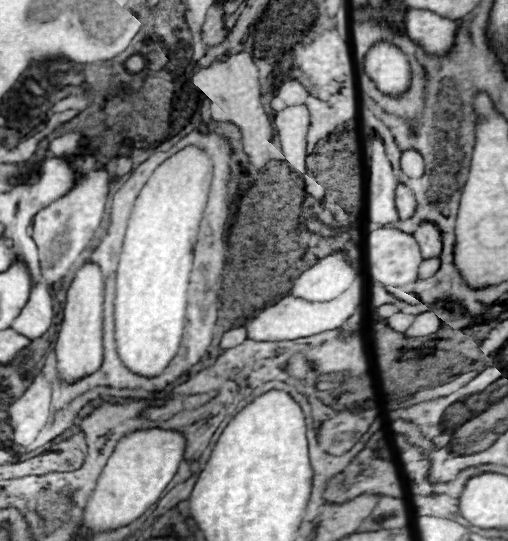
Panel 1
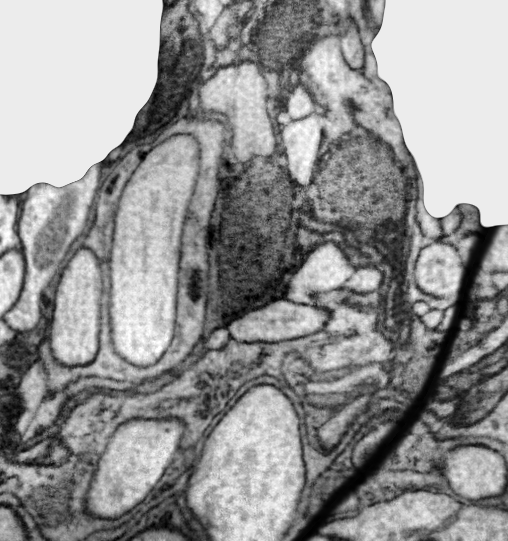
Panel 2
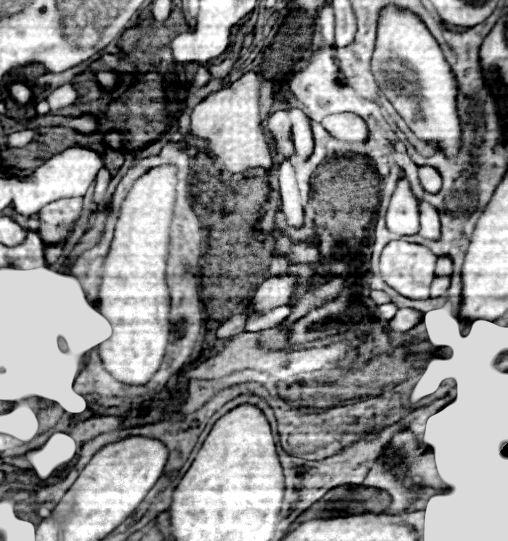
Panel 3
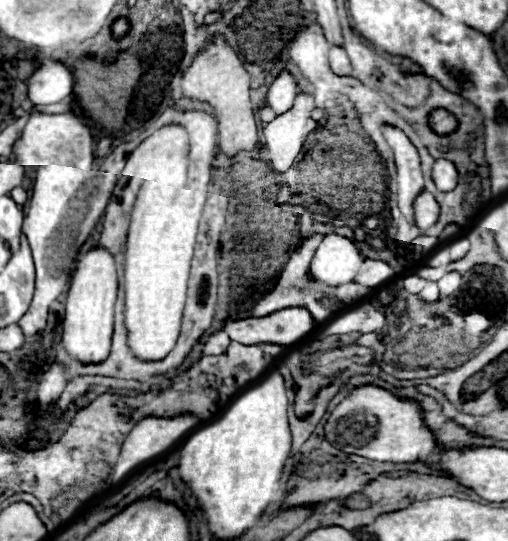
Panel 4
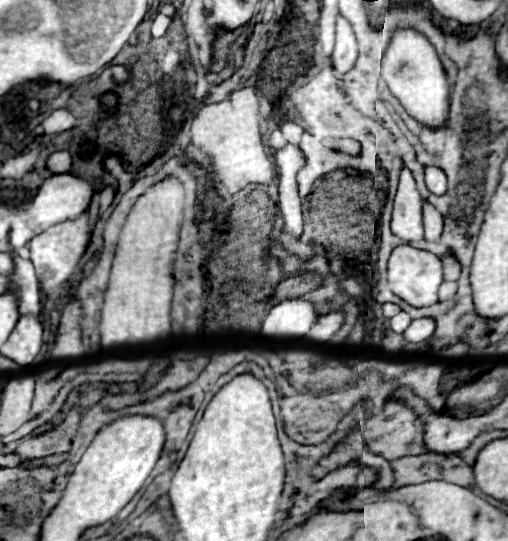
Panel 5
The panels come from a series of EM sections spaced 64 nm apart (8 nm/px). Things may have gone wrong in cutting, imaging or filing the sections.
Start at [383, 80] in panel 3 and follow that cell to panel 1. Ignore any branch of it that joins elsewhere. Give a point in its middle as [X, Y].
[386, 65]

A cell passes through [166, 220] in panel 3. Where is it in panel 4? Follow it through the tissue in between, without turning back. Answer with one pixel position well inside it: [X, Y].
[163, 236]

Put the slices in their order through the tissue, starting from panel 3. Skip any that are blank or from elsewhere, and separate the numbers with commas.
3, 5, 1, 2, 4

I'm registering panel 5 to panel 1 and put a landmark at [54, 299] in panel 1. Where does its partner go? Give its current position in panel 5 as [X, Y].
[41, 321]

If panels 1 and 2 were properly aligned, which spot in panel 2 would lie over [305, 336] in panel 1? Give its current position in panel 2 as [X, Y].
[291, 340]

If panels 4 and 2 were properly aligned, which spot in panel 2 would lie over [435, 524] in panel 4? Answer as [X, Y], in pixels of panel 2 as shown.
[411, 519]

